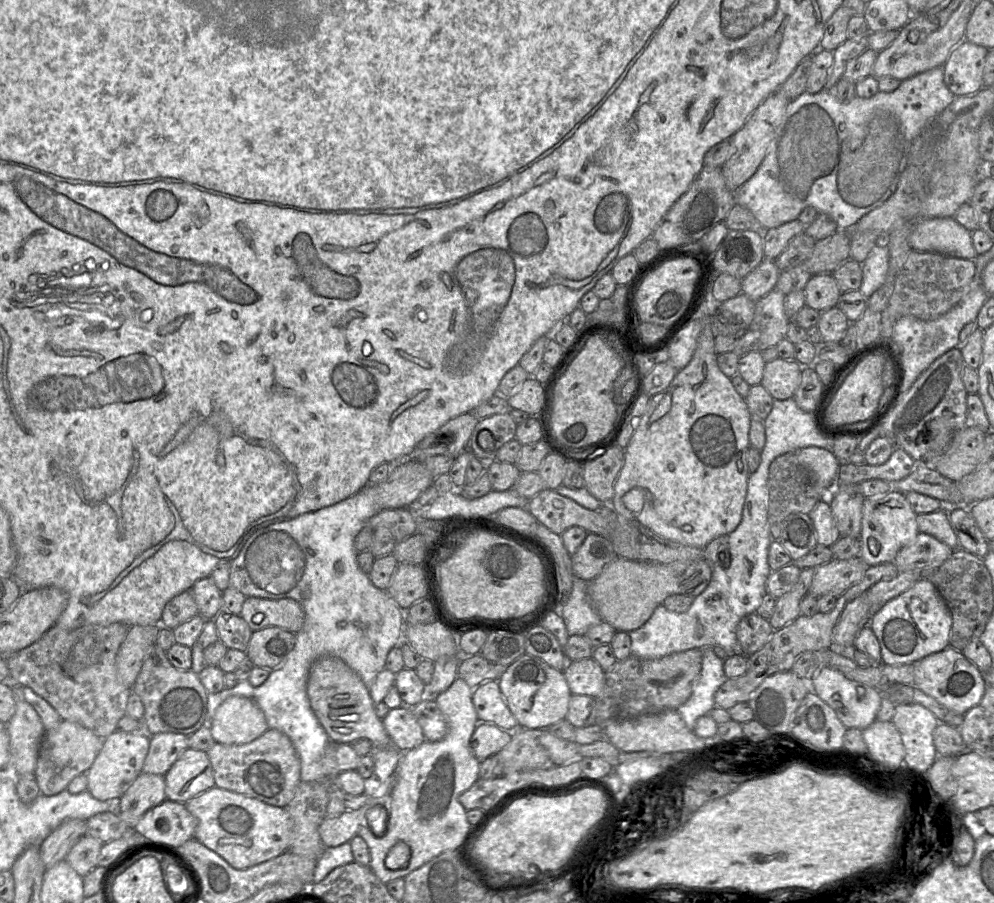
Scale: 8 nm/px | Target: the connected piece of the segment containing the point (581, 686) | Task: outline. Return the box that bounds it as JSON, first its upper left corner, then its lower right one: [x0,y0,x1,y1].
[563,657,605,698]

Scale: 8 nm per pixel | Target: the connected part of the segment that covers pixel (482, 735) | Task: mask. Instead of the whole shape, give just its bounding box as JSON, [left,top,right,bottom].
[470,722,512,762]

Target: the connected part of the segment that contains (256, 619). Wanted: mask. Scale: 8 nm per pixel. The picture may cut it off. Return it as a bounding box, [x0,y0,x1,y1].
[240,597,305,635]

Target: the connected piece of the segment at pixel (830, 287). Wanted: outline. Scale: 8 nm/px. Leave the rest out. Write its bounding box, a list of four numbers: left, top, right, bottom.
[803,273,842,312]

